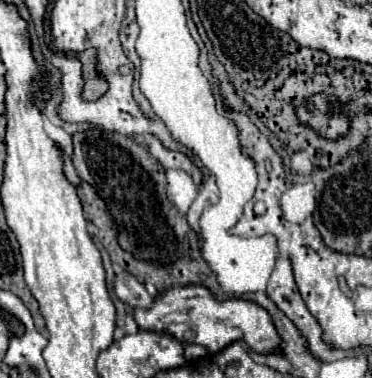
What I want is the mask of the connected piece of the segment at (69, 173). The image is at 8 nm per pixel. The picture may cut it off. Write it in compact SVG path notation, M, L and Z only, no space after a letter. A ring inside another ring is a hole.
M57 144L58 147L60 147L60 149L62 149L63 151L63 157L64 157L64 174L66 175L66 178L75 186L77 186L80 182L81 179L78 176L73 163L69 157L69 155L67 154L67 152L65 151L65 148L59 144Z

